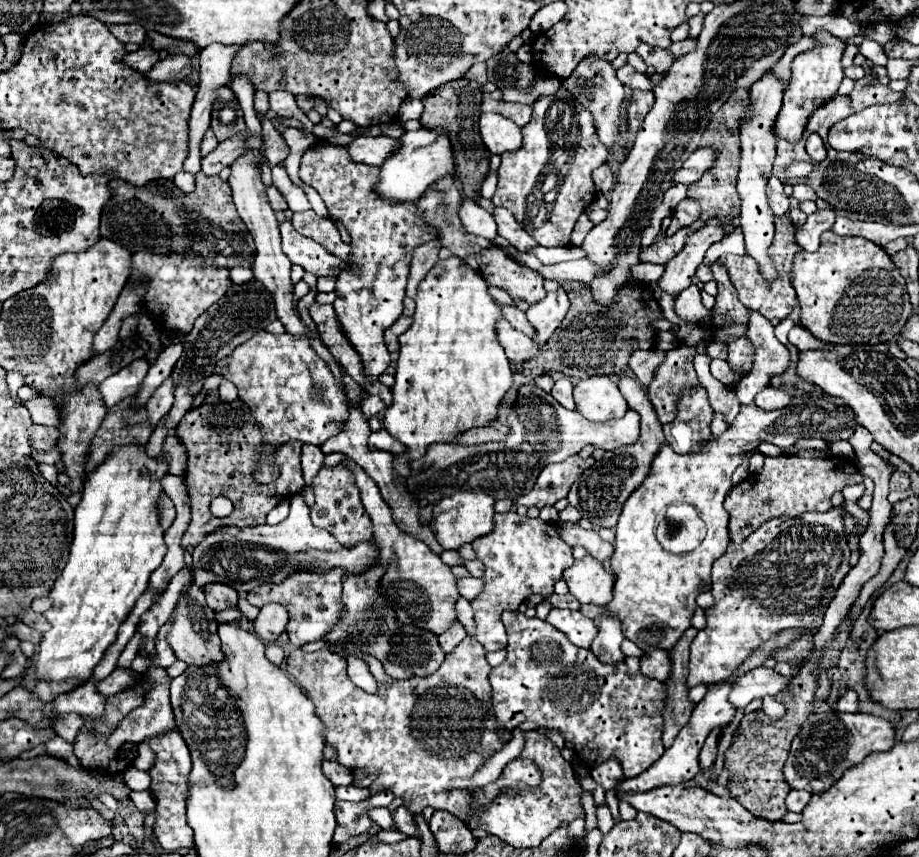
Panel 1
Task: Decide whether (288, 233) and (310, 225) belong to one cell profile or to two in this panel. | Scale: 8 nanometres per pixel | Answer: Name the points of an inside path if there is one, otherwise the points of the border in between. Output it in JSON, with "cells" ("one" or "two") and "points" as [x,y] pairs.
{"cells":"two","points":[[291,223],[293,229],[301,233],[301,235],[314,239],[323,247],[326,247],[333,255],[339,257],[339,259],[351,262]]}

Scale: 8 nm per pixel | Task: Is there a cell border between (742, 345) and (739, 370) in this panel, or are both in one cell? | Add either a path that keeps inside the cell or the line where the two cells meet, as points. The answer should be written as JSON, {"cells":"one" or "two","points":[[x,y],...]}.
{"cells":"one","points":[[736,356]]}

